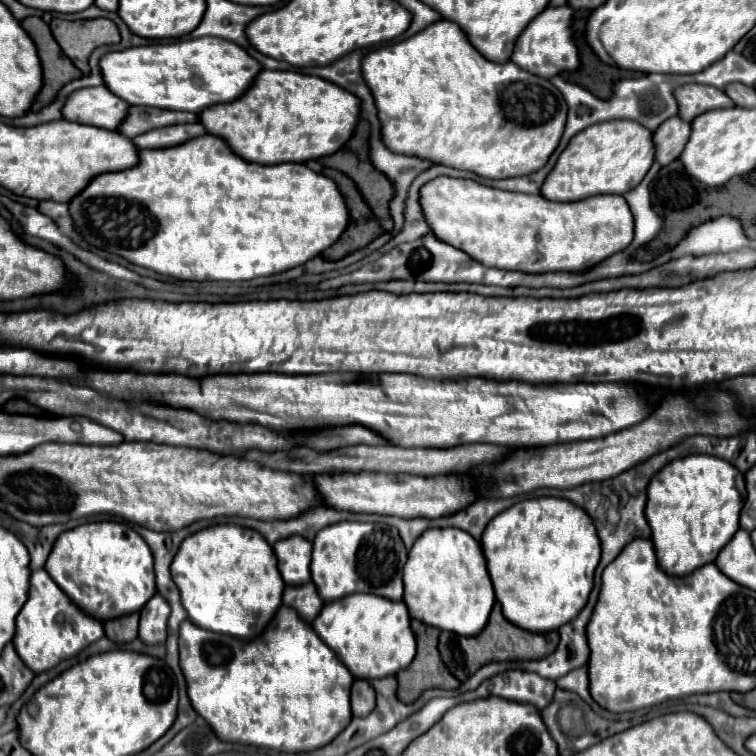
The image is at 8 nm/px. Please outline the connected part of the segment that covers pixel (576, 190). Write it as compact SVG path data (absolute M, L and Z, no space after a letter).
M636 121L598 123L594 127L588 127L586 131L580 131L570 141L570 145L562 151L556 167L552 169L546 183L542 185L542 195L546 195L546 199L554 199L554 201L578 201L578 199L586 199L586 197L592 197L592 195L598 195L598 193L624 195L644 179L644 175L648 173L652 163L654 163L652 131L648 131L646 127L642 127Z

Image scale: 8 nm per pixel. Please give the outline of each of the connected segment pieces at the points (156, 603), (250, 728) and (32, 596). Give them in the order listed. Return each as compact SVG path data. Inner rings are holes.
M154 595L146 607L140 611L140 629L138 637L144 643L164 643L166 641L166 625L170 617L170 605L164 597Z
M282 607L264 633L256 639L242 641L230 635L212 633L184 621L180 627L180 667L188 683L188 697L198 715L202 715L222 739L268 747L284 753L314 751L328 745L352 719L350 687L354 683L348 667L336 653L318 639L312 625L302 621L294 611Z
M38 569L32 573L28 601L16 617L14 647L18 655L22 655L22 661L34 673L42 673L56 667L60 661L80 653L84 647L98 641L100 637L104 637L102 623L80 611L68 599L68 595L52 581L46 569Z

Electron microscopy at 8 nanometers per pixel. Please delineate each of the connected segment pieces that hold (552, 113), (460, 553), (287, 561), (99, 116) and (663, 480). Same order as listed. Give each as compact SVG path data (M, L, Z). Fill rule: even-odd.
M442 19L414 37L384 45L366 55L362 65L366 83L376 99L382 139L394 153L434 159L488 179L508 179L542 169L562 139L568 113L562 93L548 79L526 73L512 61L488 61L452 21Z
M456 527L424 531L404 567L404 603L410 615L426 625L458 635L478 635L494 607L494 587L480 543Z
M290 535L274 545L278 569L286 585L302 585L310 581L312 543L302 535Z
M102 85L74 91L68 97L62 115L68 121L96 125L102 129L118 129L126 119L128 109L130 103L122 101L118 95Z
M688 455L668 463L650 481L646 519L652 529L658 563L668 575L688 575L712 563L720 549L740 529L740 509L746 501L744 475L724 459L712 455Z

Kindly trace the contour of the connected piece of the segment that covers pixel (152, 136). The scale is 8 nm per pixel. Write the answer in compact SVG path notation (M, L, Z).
M192 123L192 125L170 125L170 127L160 127L152 129L148 133L142 133L134 137L134 145L138 149L164 149L164 147L174 147L178 143L186 143L194 137L206 135L208 131L204 129L202 123Z

